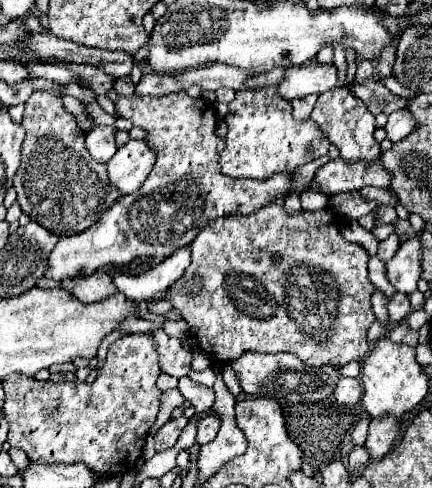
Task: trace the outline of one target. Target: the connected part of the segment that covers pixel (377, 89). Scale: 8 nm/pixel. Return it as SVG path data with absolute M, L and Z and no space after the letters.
M364 82L364 86L362 86L362 84L356 84L356 88L352 88L352 84L350 84L350 90L352 90L360 100L366 102L368 110L370 110L374 116L380 114L380 112L392 114L392 112L396 112L396 110L400 110L400 108L408 108L408 102L406 102L404 98L394 96L382 82Z

